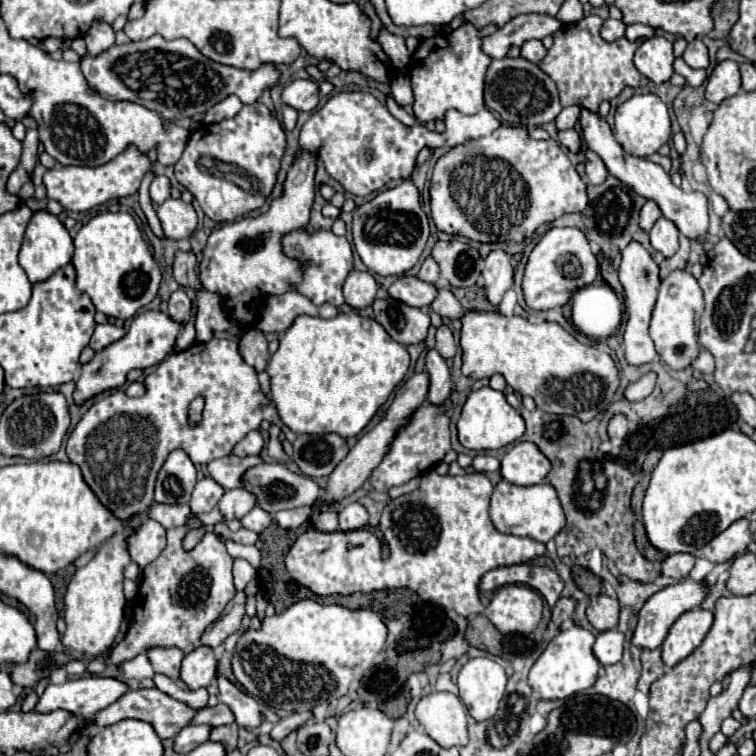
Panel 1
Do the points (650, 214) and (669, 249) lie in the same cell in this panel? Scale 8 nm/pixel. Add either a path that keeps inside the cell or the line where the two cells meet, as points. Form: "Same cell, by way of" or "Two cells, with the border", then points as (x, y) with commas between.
Two cells, with the border (648, 233), (651, 231), (651, 228), (653, 228), (653, 226), (655, 225), (655, 222), (658, 222), (659, 218), (662, 217)

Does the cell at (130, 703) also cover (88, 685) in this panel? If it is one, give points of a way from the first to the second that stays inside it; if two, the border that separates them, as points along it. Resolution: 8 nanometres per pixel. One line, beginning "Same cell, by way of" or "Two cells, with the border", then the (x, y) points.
Two cells, with the border (89, 720), (94, 718), (101, 710), (106, 710), (111, 704), (119, 701), (119, 698), (122, 698), (123, 694), (130, 690)

